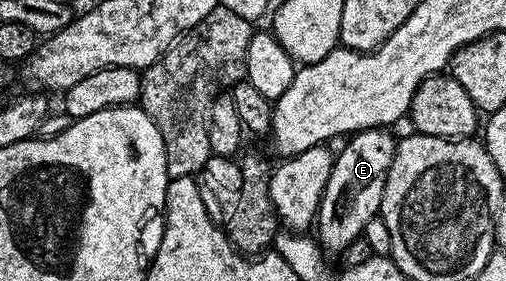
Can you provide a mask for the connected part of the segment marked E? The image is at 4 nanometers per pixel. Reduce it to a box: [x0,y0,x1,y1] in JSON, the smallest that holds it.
[315,128,398,253]

